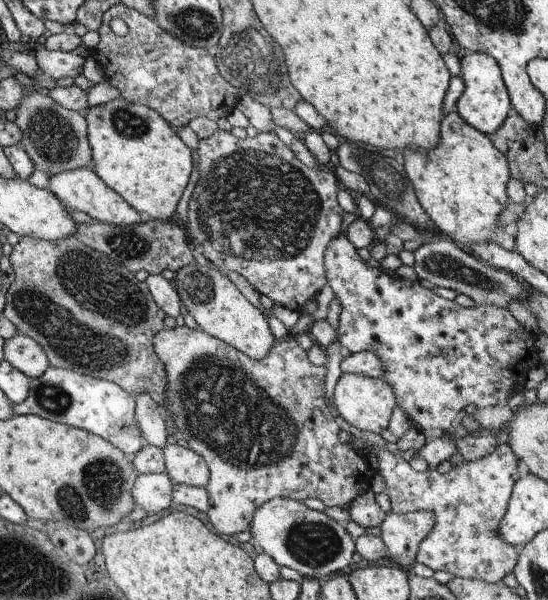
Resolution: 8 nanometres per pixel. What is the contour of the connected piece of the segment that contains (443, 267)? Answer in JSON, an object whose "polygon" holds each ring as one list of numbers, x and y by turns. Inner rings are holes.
{"polygon":[[445,236,421,242,421,246,413,254,415,262,412,267,420,281,429,281,437,287,451,288,459,294,466,294,477,305,497,305,508,309,508,302,513,298,521,299,523,304,528,301,530,288,523,280,517,279,505,269,496,269,465,253,453,240]]}

